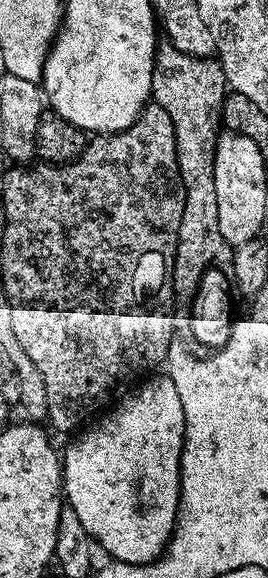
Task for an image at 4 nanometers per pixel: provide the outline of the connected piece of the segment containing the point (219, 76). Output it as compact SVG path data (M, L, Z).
M161 43L156 50L156 65L152 71L151 99L166 114L170 114L170 122L174 122L174 138L176 139L176 157L178 170L184 187L184 208L182 209L182 226L178 226L178 246L172 271L172 294L177 305L191 305L201 291L202 274L217 263L216 259L226 251L222 234L218 230L218 198L214 194L214 162L216 161L216 138L218 135L218 117L224 109L224 97L228 88L228 79L224 77L224 69L216 58L191 56L182 54L174 45Z

